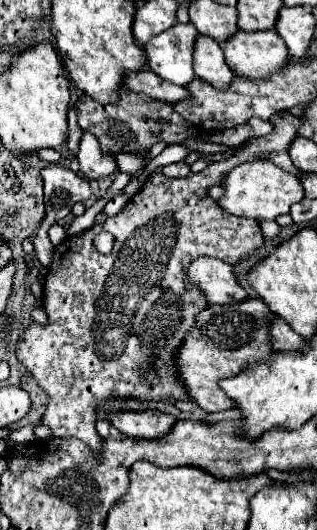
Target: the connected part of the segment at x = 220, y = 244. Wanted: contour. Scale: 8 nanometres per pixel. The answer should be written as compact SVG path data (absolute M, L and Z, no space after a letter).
M275 112L269 122L273 124L271 134L249 140L231 158L213 162L205 168L205 172L189 174L187 178L167 178L163 172L153 172L145 186L125 204L125 208L101 224L101 230L107 230L115 236L115 248L111 254L99 254L93 246L93 238L99 234L99 224L79 236L67 238L55 248L53 264L45 276L43 288L43 308L49 316L49 322L45 326L31 324L25 330L23 340L17 344L19 362L27 366L37 384L49 396L47 410L39 424L49 426L55 438L77 438L93 452L99 452L103 448L103 438L95 430L95 422L97 408L103 402L137 398L149 402L149 408L153 410L153 406L165 404L169 400L193 400L179 378L175 354L185 340L183 334L195 326L197 314L203 312L209 304L205 292L189 280L187 268L201 256L213 256L235 264L247 260L255 250L263 248L265 242L259 222L225 212L209 196L209 188L215 182L221 182L235 166L259 160L259 154L289 150L289 144L299 136L297 130L301 126L301 118L287 112Z

